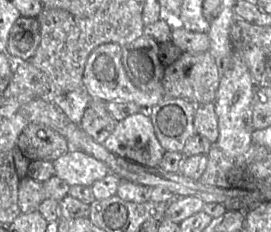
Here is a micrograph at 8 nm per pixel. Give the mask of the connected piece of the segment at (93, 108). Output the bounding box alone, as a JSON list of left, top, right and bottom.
[80,98,118,144]

